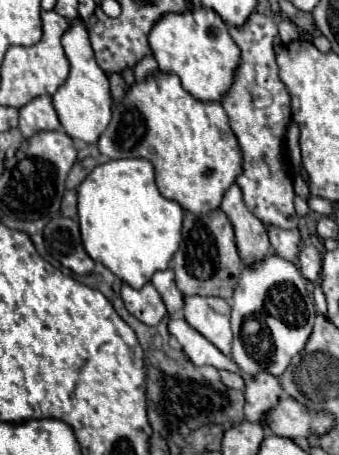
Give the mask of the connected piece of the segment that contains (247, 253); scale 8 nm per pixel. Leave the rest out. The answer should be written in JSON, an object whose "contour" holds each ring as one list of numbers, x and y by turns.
{"contour":[[233,185,221,203,221,211,229,217,235,229,235,243,239,257,245,265,259,263,261,259,271,255,271,245,267,237,265,225,245,207,241,189]]}

